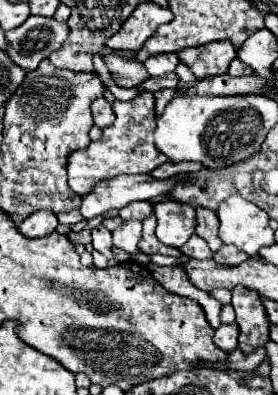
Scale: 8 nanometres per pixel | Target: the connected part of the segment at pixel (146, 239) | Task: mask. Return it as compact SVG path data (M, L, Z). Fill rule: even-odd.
M151 215L151 217L147 217L147 219L143 221L143 237L141 237L141 241L139 241L139 249L145 251L147 255L151 255L151 253L161 253L161 255L171 255L171 257L181 257L183 253L181 253L179 249L171 249L171 247L163 245L163 243L155 237L155 225L157 225L155 215Z

